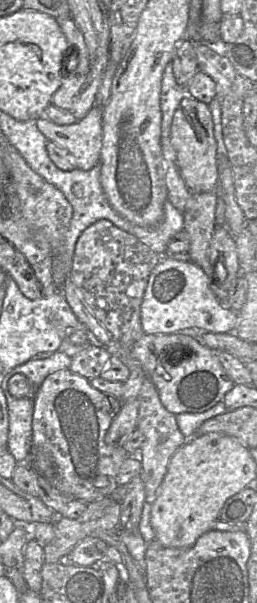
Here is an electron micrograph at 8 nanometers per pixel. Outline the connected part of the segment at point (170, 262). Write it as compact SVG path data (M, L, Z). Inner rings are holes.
M162 256L152 270L141 304L141 323L146 334L181 333L197 335L200 332L234 332L238 314L221 302L209 285L208 275L194 262Z

